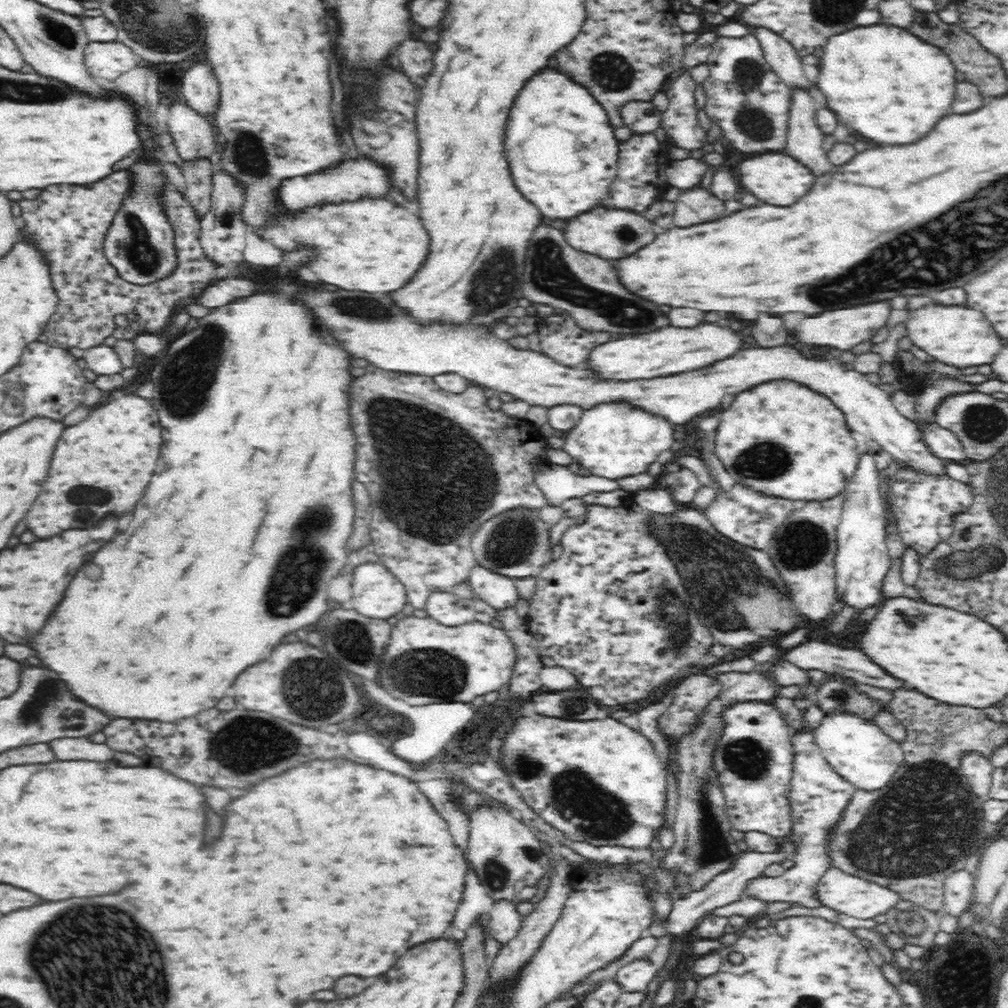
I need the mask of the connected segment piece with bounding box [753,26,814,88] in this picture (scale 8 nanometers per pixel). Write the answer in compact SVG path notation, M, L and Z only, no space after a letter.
M762 26L756 27L753 35L761 45L765 60L780 81L788 87L810 88L814 85L805 78L803 62L791 42L777 32Z

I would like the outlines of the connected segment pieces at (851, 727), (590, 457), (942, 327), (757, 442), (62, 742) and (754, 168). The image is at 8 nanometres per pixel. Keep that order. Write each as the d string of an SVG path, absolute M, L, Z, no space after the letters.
M826 715L821 725L811 731L832 770L858 791L888 788L903 759L900 744L886 736L878 725L866 723L854 715Z
M612 403L583 411L582 418L565 437L565 450L573 462L590 470L594 476L608 480L622 480L628 476L648 473L652 462L656 462L660 452L670 450L674 442L672 425L662 422L656 416L634 410L624 403Z
M966 305L924 306L911 312L907 326L908 336L914 345L926 350L936 360L960 369L982 364L992 365L1003 346L1002 337L987 316L973 308L966 308Z
M772 380L768 384L760 384L756 388L748 388L744 392L740 392L736 396L736 400L732 402L732 406L728 410L724 410L720 414L720 428L718 428L718 434L716 434L716 456L726 464L726 470L732 474L732 478L748 488L754 488L754 490L760 490L760 492L768 492L770 496L778 496L778 498L790 498L790 500L801 501L816 501L816 500L828 500L833 496L844 492L844 488L848 486L848 482L854 478L854 472L858 468L858 462L861 461L858 452L856 452L856 440L852 438L852 432L848 428L848 421L846 415L841 408L838 408L834 404L833 400L830 400L829 396L824 396L804 384L798 384L798 382L792 382L792 380Z
M60 738L52 740L50 751L56 754L56 760L94 760L94 762L108 762L114 756L114 750L110 750L106 744L94 744L86 738Z
M764 154L758 158L750 158L744 160L740 164L740 176L742 176L742 184L760 200L764 200L766 204L774 204L774 206L792 206L798 198L802 198L804 194L808 194L816 182L814 172L800 164L798 160L786 154Z

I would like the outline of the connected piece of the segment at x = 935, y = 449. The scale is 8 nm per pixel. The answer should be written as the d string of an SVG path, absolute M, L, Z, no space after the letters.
M936 423L924 426L922 429L926 444L936 456L954 463L964 463L964 449L952 431Z

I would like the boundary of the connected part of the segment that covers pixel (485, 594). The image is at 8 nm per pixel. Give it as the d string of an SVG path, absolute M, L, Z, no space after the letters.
M478 565L472 569L467 582L471 584L473 593L494 610L514 609L516 602L520 600L515 579L494 574Z

